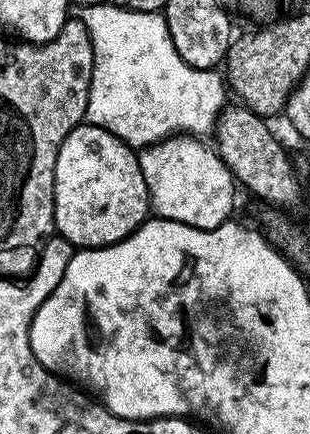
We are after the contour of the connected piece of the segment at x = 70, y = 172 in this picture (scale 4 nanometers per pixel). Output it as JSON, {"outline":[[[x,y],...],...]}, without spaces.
{"outline":[[[82,123],[74,128],[61,142],[55,167],[55,226],[58,235],[63,236],[74,246],[84,248],[106,248],[131,235],[137,227],[137,220],[131,216],[111,217],[103,200],[119,204],[127,192],[121,185],[102,184],[99,181],[99,164],[136,163],[134,151],[113,134],[96,124]]]}

